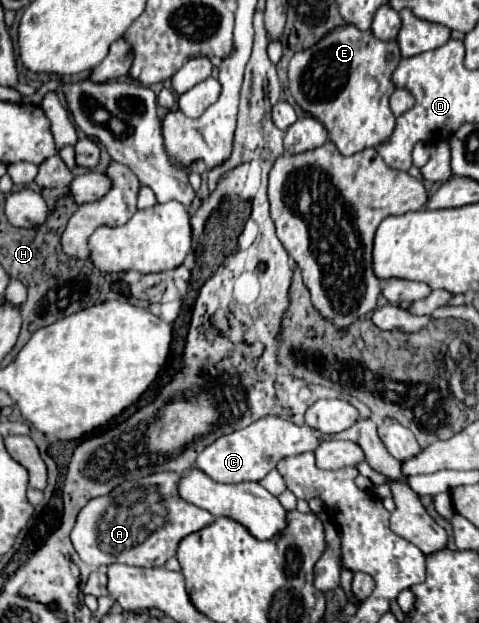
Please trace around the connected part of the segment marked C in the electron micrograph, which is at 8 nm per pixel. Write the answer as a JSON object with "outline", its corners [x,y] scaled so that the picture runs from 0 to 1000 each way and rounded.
{"outline":[[[549,669],[503,692],[486,692],[478,698],[457,701],[441,714],[432,714],[407,737],[407,750],[428,756],[453,775],[516,775],[545,772],[591,734],[624,730],[637,724],[653,724],[666,714],[662,701],[645,685],[620,685],[608,676],[582,669]]]}

